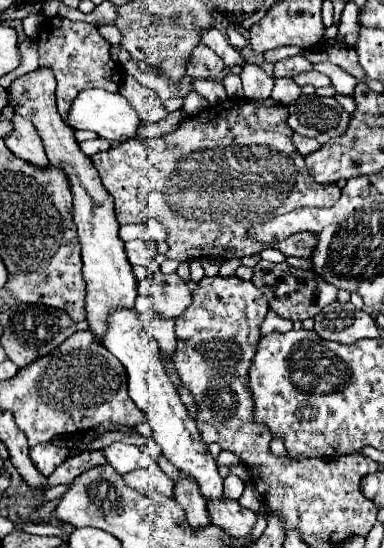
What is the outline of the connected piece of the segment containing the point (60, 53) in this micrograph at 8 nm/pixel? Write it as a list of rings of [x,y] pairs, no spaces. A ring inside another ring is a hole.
[[[60,16],[50,18],[44,22],[38,36],[38,50],[40,66],[54,70],[58,82],[56,102],[62,118],[68,114],[70,104],[82,90],[101,88],[108,92],[118,92],[118,86],[122,82],[122,68],[110,58],[110,44],[98,34],[98,28],[94,24],[72,22]]]

